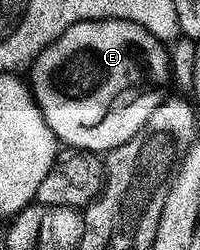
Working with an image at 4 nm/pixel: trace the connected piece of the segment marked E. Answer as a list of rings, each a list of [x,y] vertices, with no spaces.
[[[103,18],[78,22],[65,28],[65,32],[61,32],[61,36],[57,36],[57,40],[53,40],[53,44],[46,46],[30,63],[31,94],[41,108],[49,128],[64,147],[106,152],[132,138],[163,102],[165,91],[159,86],[165,85],[171,74],[167,50],[168,47],[159,42],[157,36],[141,28],[141,24],[133,24],[133,20]]]

